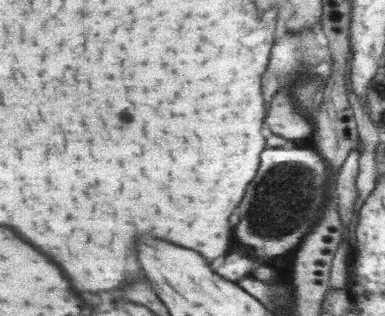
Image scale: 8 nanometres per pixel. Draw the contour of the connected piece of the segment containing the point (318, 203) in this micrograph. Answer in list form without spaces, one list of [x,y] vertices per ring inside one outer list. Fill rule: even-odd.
[[[270,146],[262,155],[256,182],[248,188],[248,198],[240,204],[242,222],[236,234],[244,247],[268,264],[275,256],[298,250],[328,203],[328,173],[327,161],[313,147]]]

